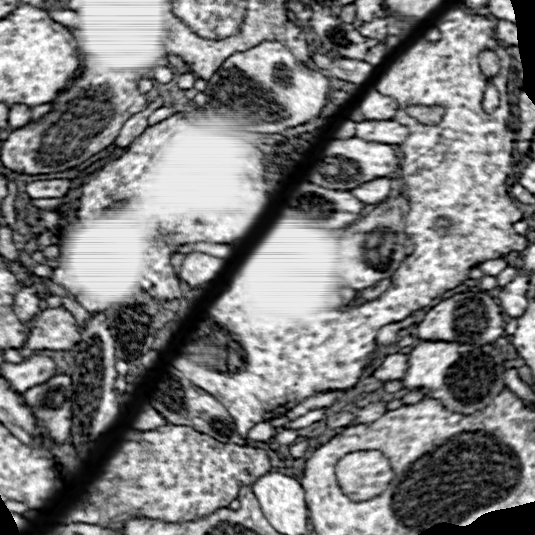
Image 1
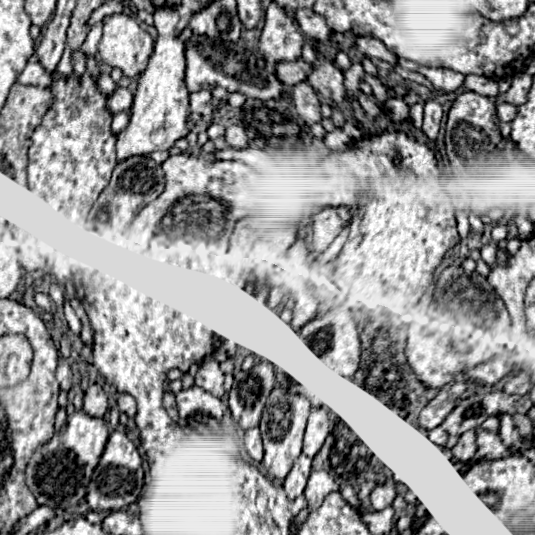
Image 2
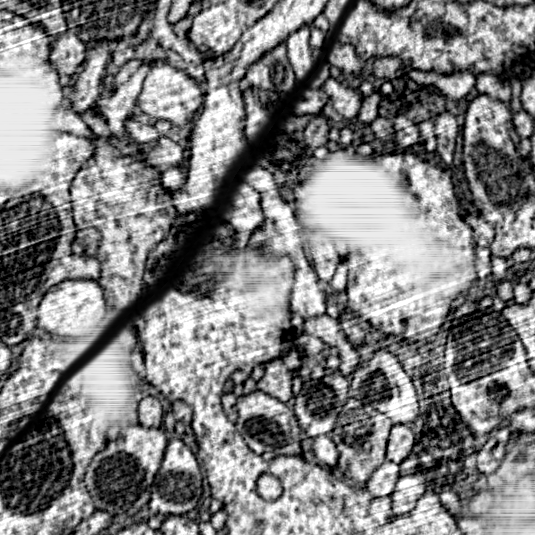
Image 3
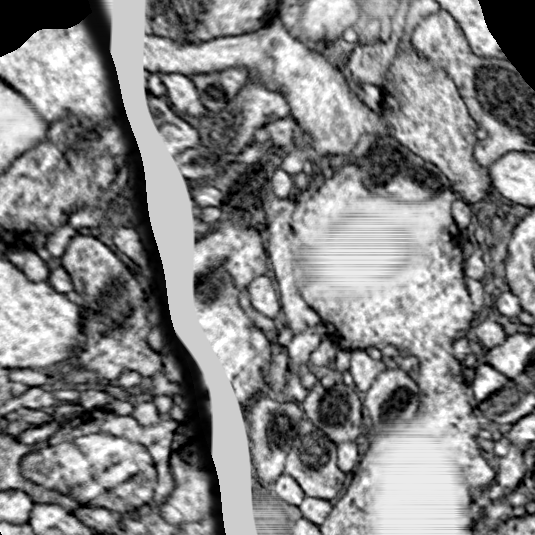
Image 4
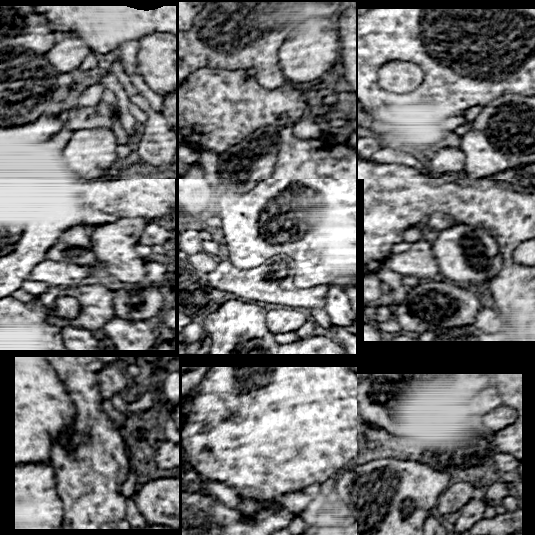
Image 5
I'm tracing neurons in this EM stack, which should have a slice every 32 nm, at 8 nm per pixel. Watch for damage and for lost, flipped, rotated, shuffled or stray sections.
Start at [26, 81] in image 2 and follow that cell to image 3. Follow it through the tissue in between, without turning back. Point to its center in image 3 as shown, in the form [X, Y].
[63, 120]

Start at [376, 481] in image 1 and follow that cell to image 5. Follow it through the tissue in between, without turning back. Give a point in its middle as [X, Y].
[400, 76]

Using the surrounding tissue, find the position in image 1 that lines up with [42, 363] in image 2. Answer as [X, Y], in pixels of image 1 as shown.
[361, 439]

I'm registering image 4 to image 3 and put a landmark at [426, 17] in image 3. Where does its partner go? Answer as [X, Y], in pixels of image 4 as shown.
[77, 140]

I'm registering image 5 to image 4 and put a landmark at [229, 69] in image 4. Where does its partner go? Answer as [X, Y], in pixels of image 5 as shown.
[61, 231]

